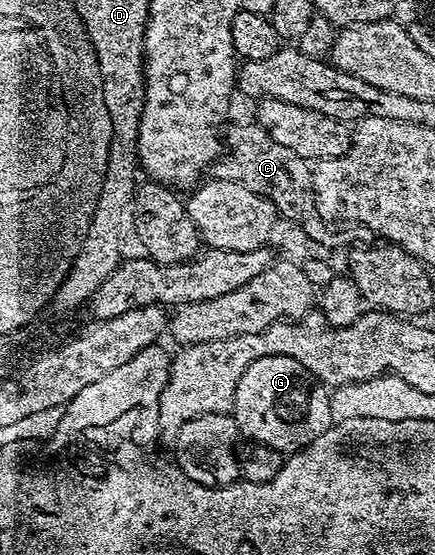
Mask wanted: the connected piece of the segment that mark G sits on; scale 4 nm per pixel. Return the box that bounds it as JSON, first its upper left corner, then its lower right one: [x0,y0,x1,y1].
[233,355,333,453]

